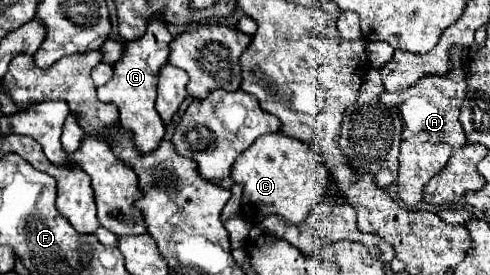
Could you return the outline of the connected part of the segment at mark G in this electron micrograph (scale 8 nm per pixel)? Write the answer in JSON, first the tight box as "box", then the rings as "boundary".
{"box":[97,17,173,155],"boundary":[[[155,17],[141,39],[125,43],[125,57],[113,67],[115,69],[113,79],[97,88],[100,101],[117,106],[119,111],[117,125],[131,133],[135,149],[143,155],[153,153],[165,135],[165,125],[155,111],[155,93],[157,93],[157,75],[161,67],[167,65],[169,61],[171,39],[173,35],[167,31],[167,25],[161,23],[159,17]]]}

